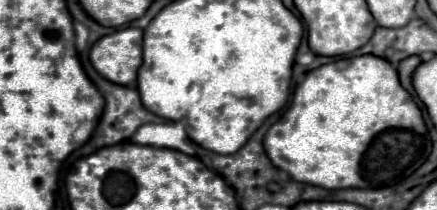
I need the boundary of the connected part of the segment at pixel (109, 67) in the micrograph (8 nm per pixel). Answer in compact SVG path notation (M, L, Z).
M128 27L102 37L90 49L90 61L108 81L132 85L142 65L142 29Z

